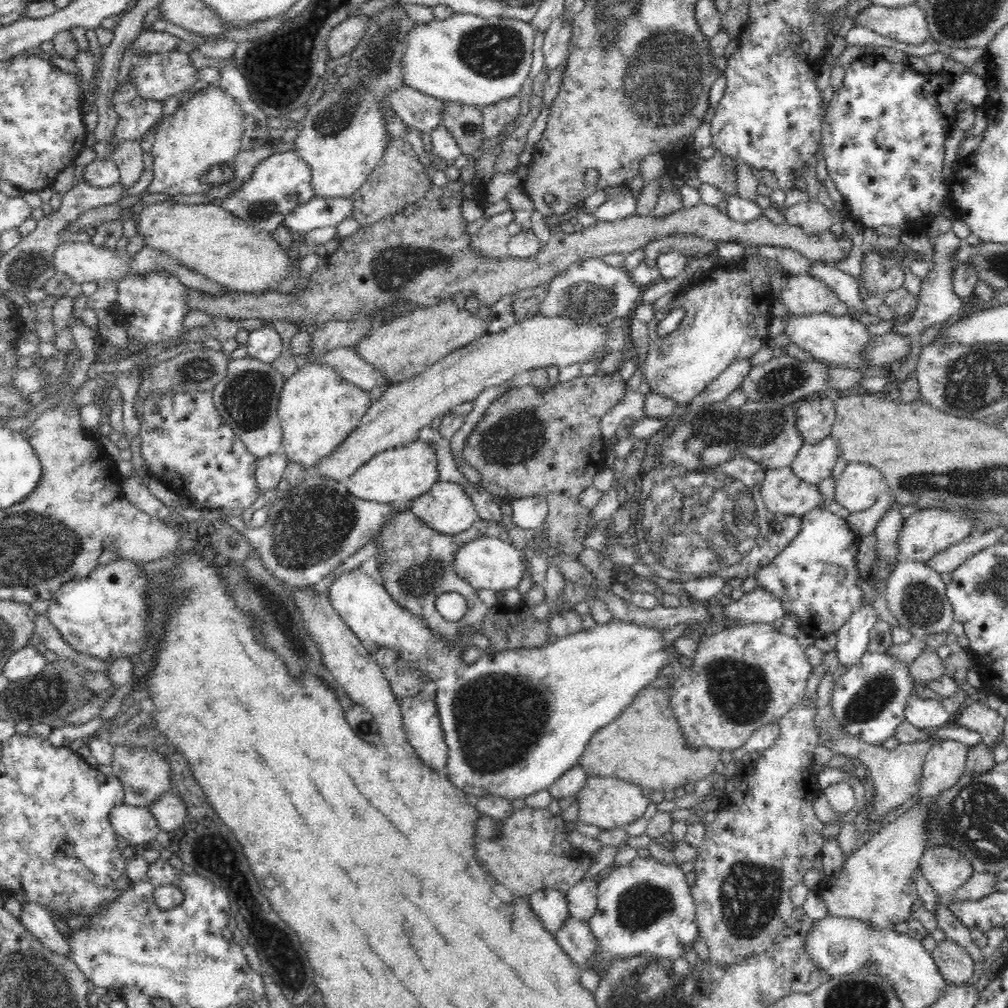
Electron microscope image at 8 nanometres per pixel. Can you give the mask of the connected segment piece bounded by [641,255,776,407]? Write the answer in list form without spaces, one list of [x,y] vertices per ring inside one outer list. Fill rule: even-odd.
[[[756,255],[744,256],[732,266],[717,263],[704,269],[696,283],[678,291],[647,323],[648,354],[641,368],[650,392],[672,397],[684,407],[734,360],[748,359],[768,347],[775,301],[770,269]],[[678,308],[685,312],[680,326],[666,336],[658,336],[660,322]]]

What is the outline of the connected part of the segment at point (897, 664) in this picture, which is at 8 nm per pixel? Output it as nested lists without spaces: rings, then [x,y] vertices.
[[[867,650],[860,662],[837,680],[830,703],[836,721],[842,723],[844,731],[850,731],[857,739],[880,745],[895,736],[918,687],[911,675],[911,663],[896,659],[890,651]]]

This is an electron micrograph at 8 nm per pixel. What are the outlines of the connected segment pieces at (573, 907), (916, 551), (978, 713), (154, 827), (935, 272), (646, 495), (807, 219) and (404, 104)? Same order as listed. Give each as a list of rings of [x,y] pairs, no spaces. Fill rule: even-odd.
[[[582,878],[576,886],[566,893],[570,914],[580,922],[590,922],[598,910],[597,886],[595,878]]]
[[[926,508],[926,510],[915,512],[904,520],[897,536],[900,559],[928,563],[928,560],[931,560],[938,552],[969,535],[971,526],[971,518],[963,516],[961,512],[956,514],[941,508]]]
[[[968,702],[957,714],[955,721],[975,732],[978,740],[992,751],[1002,742],[1005,718],[986,702]]]
[[[126,804],[112,810],[111,821],[118,836],[122,836],[129,845],[146,844],[156,839],[161,827],[150,807],[134,807]]]
[[[952,230],[942,233],[933,239],[934,264],[931,264],[924,282],[921,282],[921,290],[917,296],[915,310],[907,319],[896,322],[887,332],[894,334],[908,333],[919,336],[935,324],[948,322],[960,312],[963,298],[954,289],[954,272],[957,267],[956,256],[960,252],[960,244],[961,239]]]
[[[746,455],[733,456],[715,467],[688,468],[664,462],[652,468],[640,478],[640,494],[633,496],[628,505],[631,524],[627,533],[638,543],[636,548],[641,562],[652,568],[657,576],[680,582],[708,576],[720,577],[726,582],[732,578],[745,581],[749,576],[755,576],[792,543],[800,534],[803,523],[801,517],[768,509],[762,496],[762,484],[769,469]],[[774,520],[780,523],[778,531],[770,528],[770,522]]]
[[[799,202],[789,208],[782,209],[785,221],[788,224],[799,226],[806,234],[818,235],[830,231],[830,226],[837,220],[824,204],[820,202]]]
[[[406,86],[391,95],[396,114],[406,126],[423,132],[434,131],[445,120],[445,101]]]

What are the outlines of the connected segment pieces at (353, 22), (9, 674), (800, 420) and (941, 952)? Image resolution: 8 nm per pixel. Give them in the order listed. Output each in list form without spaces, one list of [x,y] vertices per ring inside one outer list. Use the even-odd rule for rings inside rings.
[[[348,16],[342,24],[330,31],[327,42],[327,60],[338,60],[350,54],[360,42],[365,31],[366,16]]]
[[[26,645],[24,648],[12,653],[6,661],[3,674],[9,683],[19,682],[28,676],[36,676],[46,668],[44,653],[40,653],[36,647]]]
[[[826,396],[820,399],[806,399],[797,409],[796,427],[804,437],[804,444],[814,444],[830,435],[836,422],[836,401]]]
[[[948,938],[937,943],[931,955],[948,984],[967,983],[973,974],[974,966],[977,966],[966,948]]]

